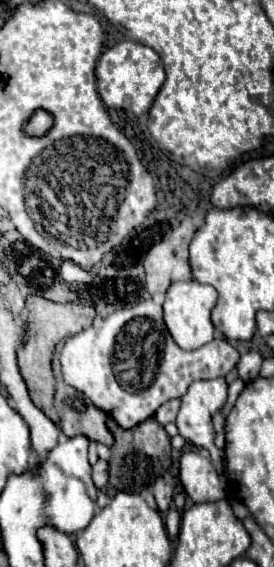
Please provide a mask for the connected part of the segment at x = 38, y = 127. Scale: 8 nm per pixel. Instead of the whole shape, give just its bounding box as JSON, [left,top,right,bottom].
[26,109,52,137]

